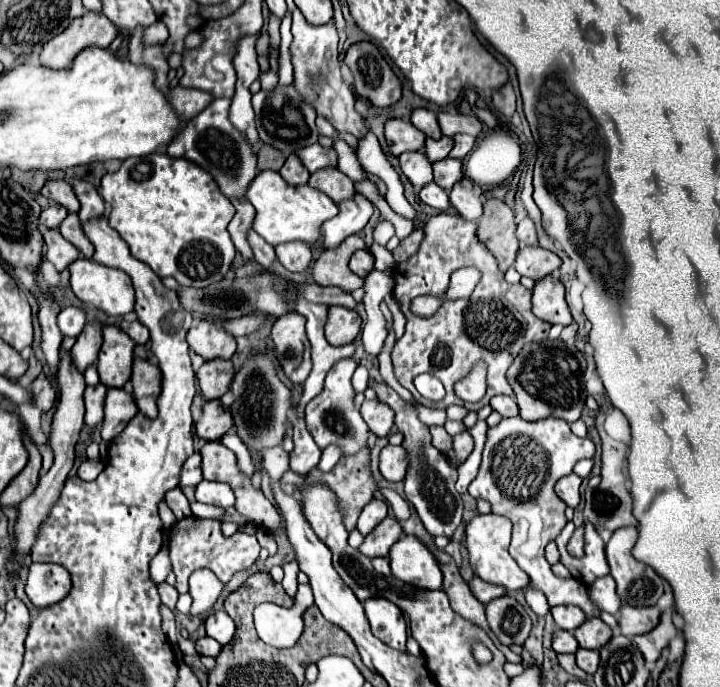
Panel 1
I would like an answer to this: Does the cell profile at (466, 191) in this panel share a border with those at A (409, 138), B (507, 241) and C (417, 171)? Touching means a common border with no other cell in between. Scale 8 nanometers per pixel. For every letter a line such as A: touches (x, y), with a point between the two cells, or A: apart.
A: apart
B: touches (482, 211)
C: apart

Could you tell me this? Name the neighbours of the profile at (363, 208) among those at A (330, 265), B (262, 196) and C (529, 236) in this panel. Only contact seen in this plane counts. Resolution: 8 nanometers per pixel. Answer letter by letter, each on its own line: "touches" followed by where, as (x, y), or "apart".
A: touches (341, 243)
B: touches (326, 220)
C: apart

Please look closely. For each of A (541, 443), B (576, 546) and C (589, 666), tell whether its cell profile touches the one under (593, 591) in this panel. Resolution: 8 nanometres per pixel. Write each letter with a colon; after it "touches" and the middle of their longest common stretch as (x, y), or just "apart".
A: touches (590, 602)
B: apart
C: apart

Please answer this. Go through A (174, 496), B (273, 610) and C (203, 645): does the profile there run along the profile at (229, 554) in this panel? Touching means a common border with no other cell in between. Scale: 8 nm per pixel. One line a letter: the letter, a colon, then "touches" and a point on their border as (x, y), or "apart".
A: touches (184, 518)
B: apart
C: apart

